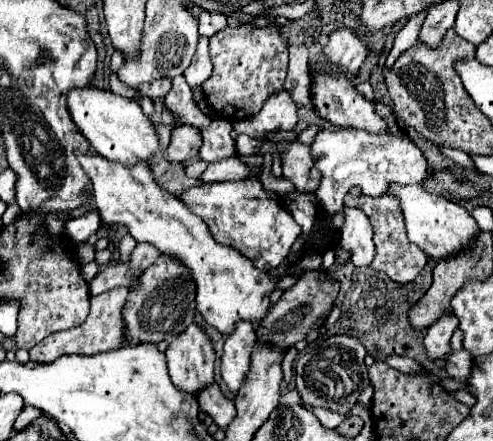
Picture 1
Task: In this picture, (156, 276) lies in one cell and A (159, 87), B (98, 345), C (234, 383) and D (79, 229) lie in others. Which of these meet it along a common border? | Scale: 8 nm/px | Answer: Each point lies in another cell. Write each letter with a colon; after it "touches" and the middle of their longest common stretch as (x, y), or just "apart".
A: apart
B: touches (121, 315)
C: apart
D: apart

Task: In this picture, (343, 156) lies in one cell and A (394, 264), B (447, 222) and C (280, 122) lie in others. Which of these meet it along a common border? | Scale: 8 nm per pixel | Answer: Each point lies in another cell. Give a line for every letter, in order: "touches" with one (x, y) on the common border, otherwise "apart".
A: touches (376, 196)
B: touches (400, 185)
C: apart

